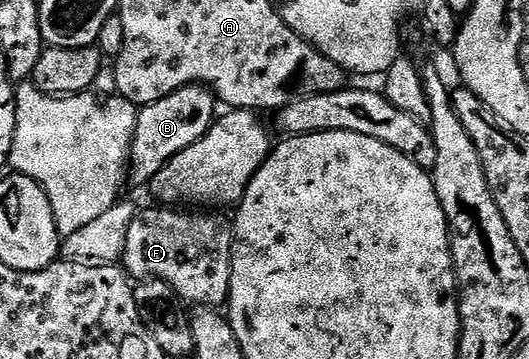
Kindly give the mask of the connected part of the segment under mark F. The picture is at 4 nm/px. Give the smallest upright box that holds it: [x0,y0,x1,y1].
[122,209,233,307]

